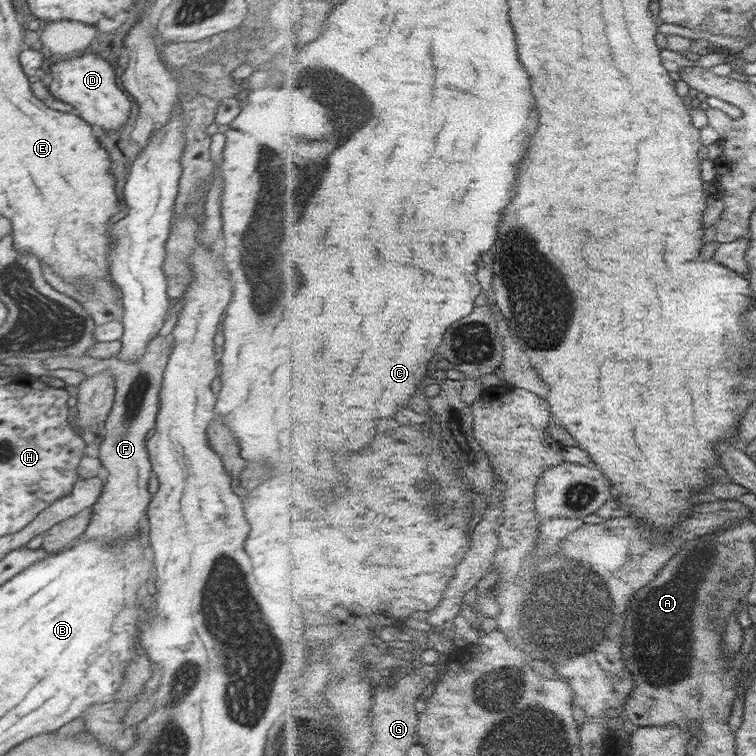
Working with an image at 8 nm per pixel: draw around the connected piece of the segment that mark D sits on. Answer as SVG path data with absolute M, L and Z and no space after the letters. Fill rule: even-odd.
M92 54L82 57L67 58L50 67L52 82L49 92L70 107L74 107L88 124L100 126L102 130L118 131L130 116L131 102L128 96L116 85L115 70L108 60Z

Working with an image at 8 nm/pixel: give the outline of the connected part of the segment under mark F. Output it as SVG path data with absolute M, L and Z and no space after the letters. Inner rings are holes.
M158 333L147 343L146 352L135 363L126 363L117 356L107 359L86 355L52 356L42 359L48 370L58 368L80 370L86 377L109 372L115 380L113 407L106 419L105 432L102 434L103 439L96 454L101 460L106 479L103 492L92 506L94 514L90 518L86 531L72 544L82 539L102 541L102 543L122 541L126 537L134 537L143 527L141 524L145 524L151 495L148 491L148 479L153 472L146 446L146 434L156 426L156 417L160 408L159 389L162 386L163 372L172 350L171 338Z

